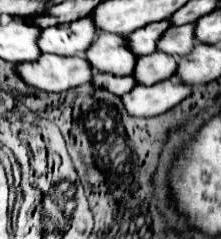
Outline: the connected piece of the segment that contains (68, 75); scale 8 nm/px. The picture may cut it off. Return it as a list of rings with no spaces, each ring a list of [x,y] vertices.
[[[43,54],[41,60],[17,64],[17,72],[29,86],[45,92],[65,92],[93,80],[91,64],[85,58],[63,58],[55,54]]]

